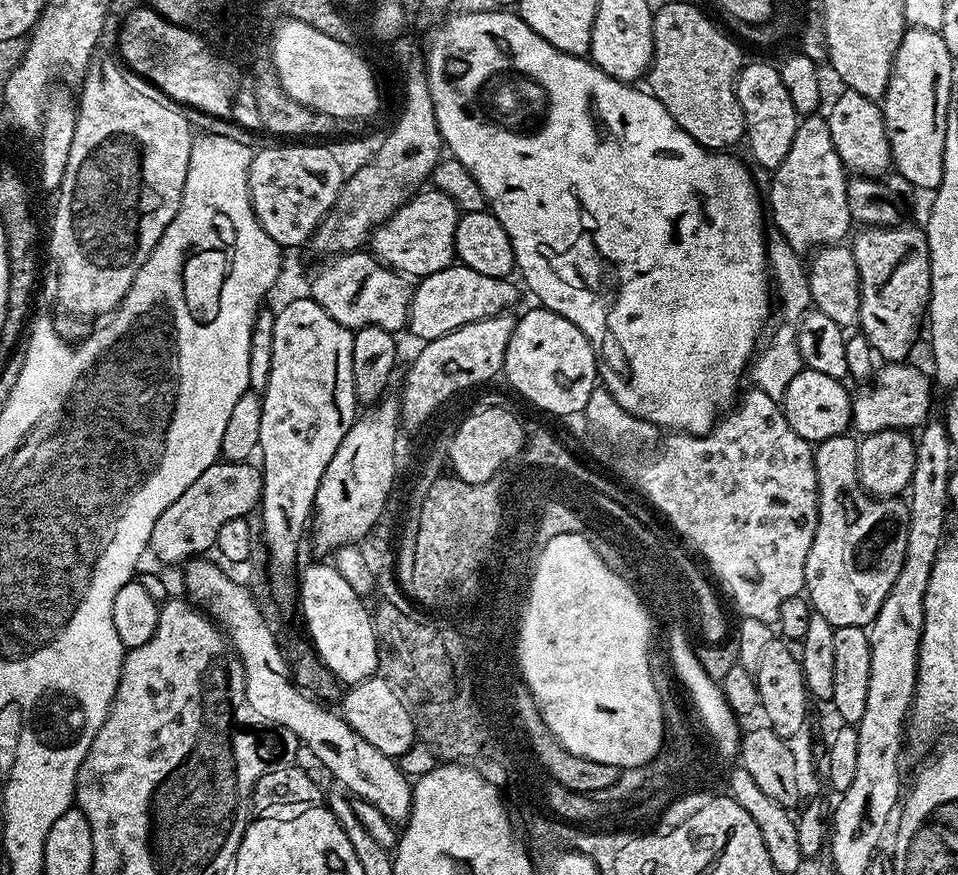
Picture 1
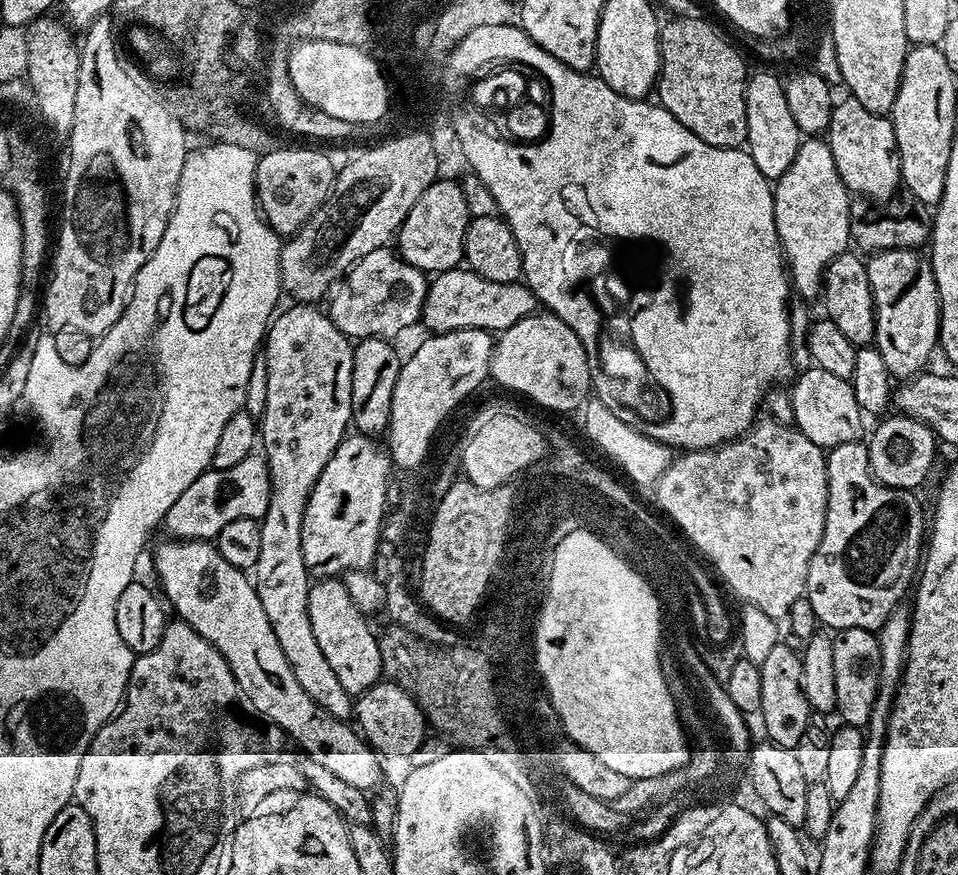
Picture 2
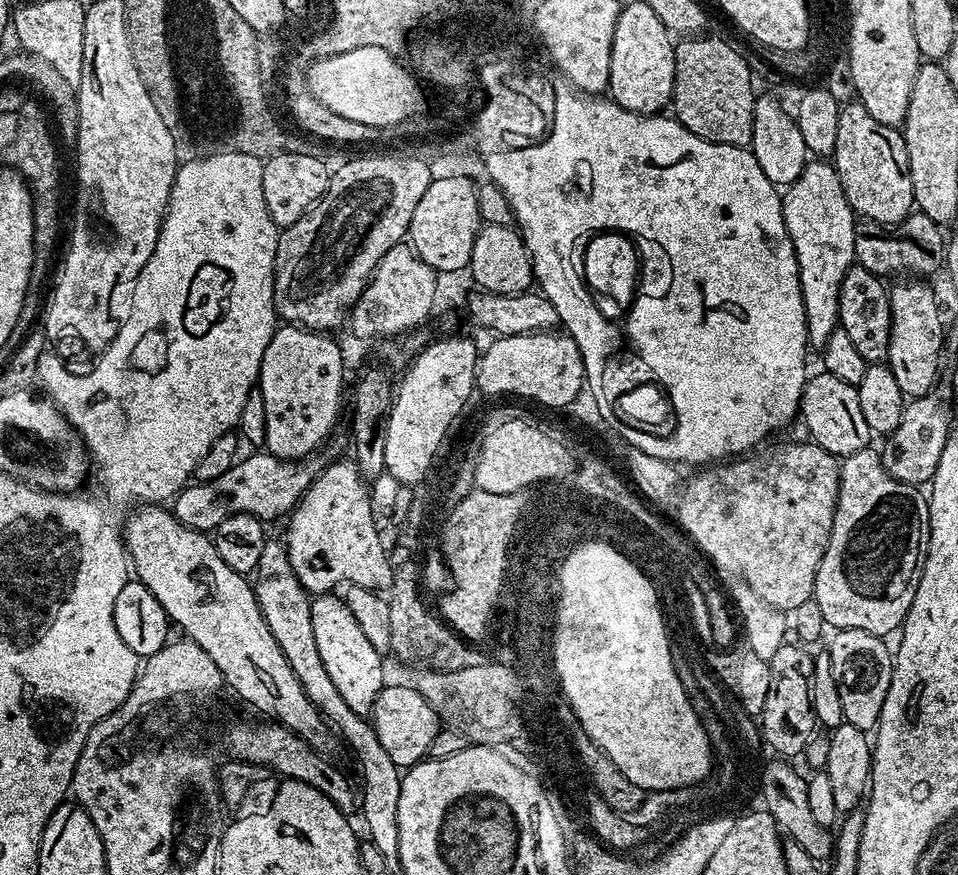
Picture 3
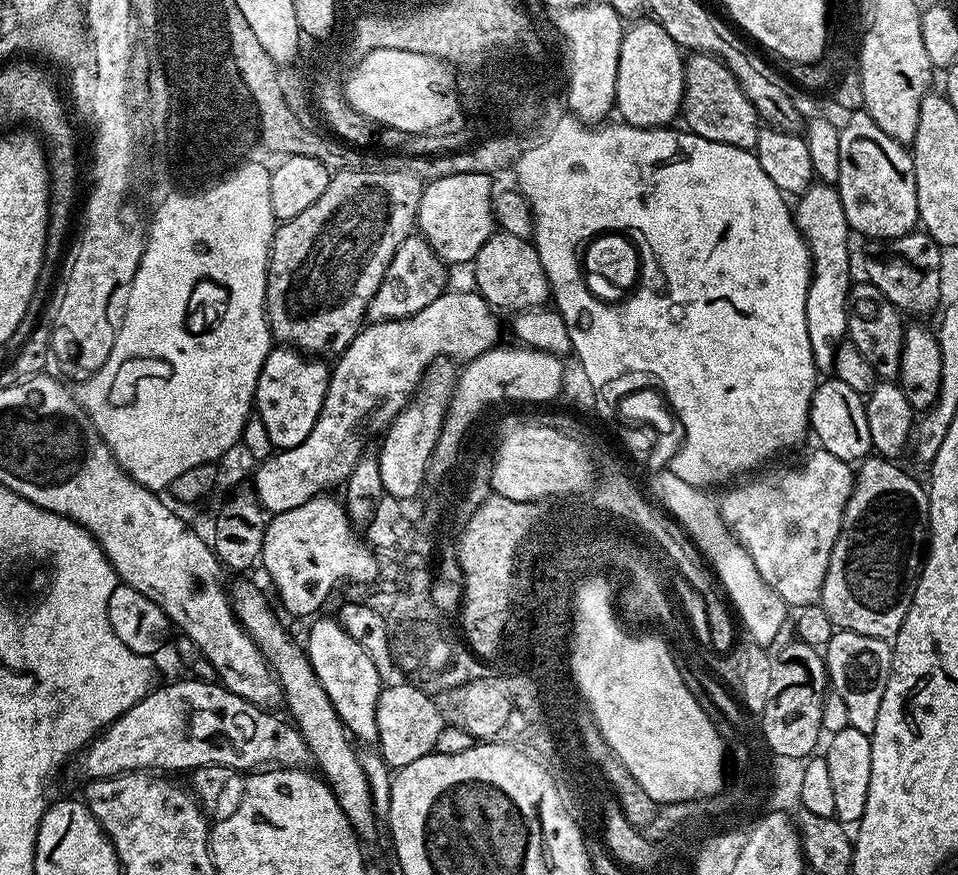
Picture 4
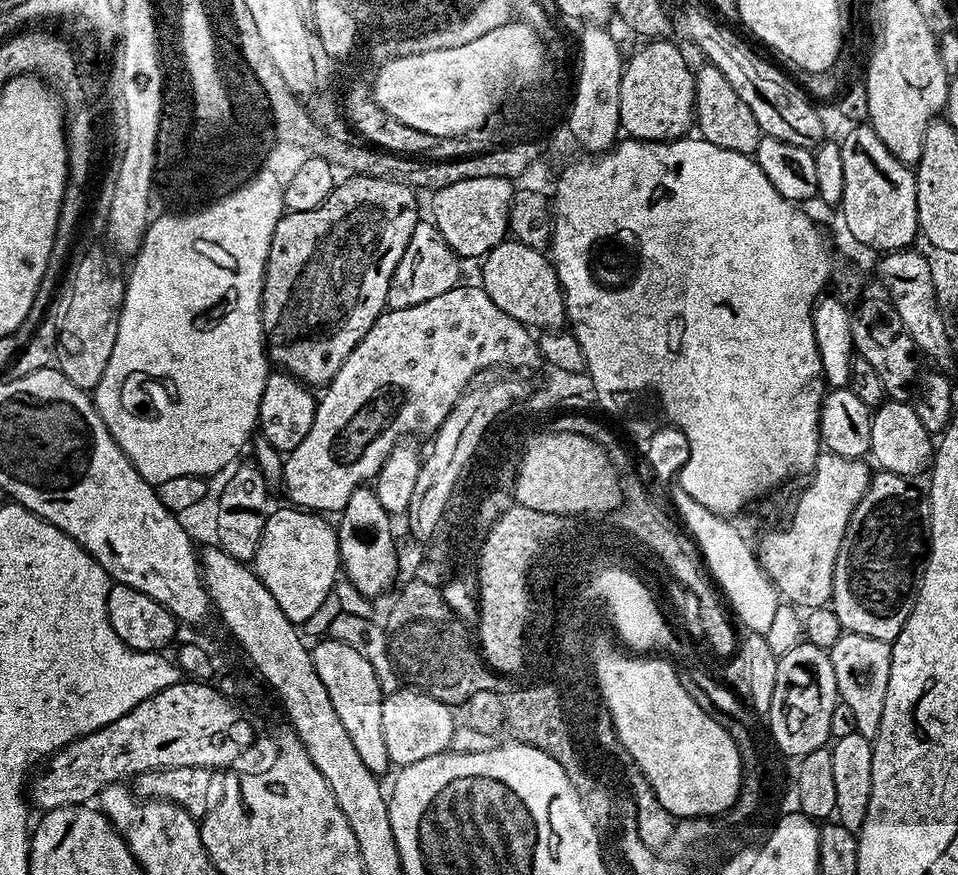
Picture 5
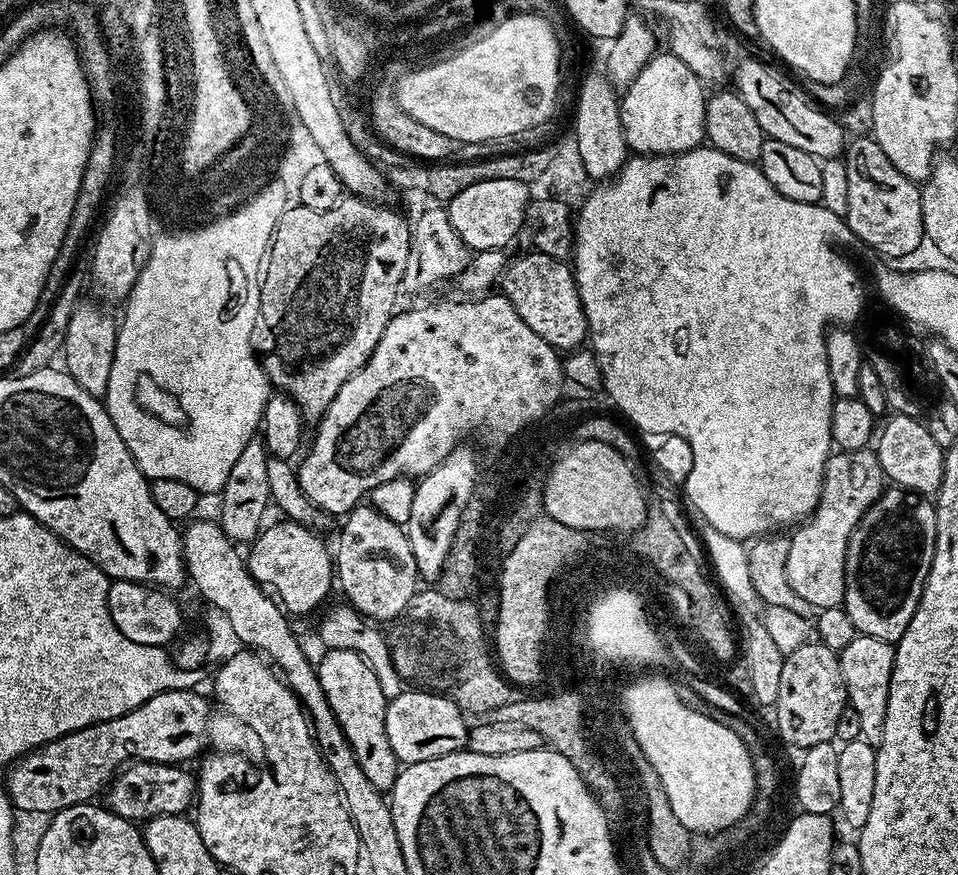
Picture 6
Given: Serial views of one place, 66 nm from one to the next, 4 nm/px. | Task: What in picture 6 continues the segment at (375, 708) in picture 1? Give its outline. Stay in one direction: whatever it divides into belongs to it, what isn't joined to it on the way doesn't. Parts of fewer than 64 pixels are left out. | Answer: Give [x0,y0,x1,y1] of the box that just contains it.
[386,690,470,766]

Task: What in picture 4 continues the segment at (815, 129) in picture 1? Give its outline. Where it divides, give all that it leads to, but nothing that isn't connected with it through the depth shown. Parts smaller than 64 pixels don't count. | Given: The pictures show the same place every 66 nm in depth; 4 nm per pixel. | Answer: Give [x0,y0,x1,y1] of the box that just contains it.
[794,182,854,374]

